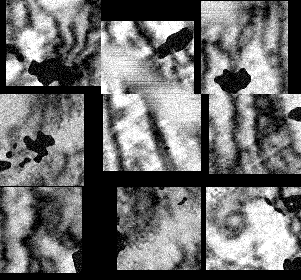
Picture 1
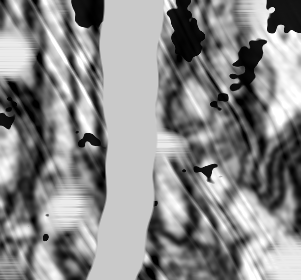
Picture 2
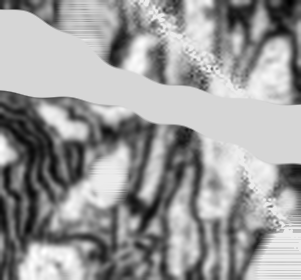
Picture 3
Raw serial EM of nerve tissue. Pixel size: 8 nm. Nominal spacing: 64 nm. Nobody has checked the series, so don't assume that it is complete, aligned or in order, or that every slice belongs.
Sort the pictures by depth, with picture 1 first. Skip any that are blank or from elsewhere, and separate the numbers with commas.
1, 3, 2

